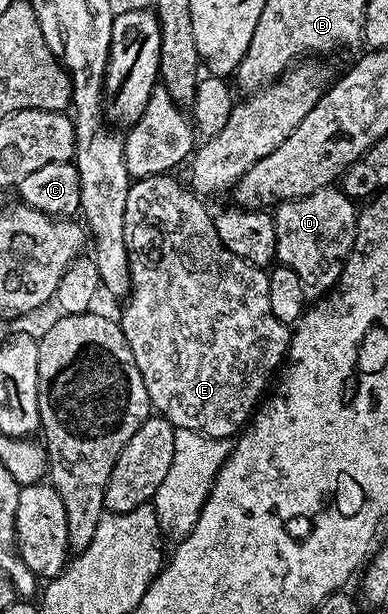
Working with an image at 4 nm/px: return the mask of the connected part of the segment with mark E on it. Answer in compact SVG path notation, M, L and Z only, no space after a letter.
M167 174L138 179L129 186L126 193L126 229L124 232L126 233L132 290L127 296L128 304L125 305L124 312L118 315L118 322L124 330L124 339L130 345L130 353L134 353L138 373L142 373L142 381L146 381L146 393L150 397L153 408L164 418L169 419L175 428L194 429L194 433L202 433L206 437L231 440L252 418L262 396L269 390L268 378L272 374L273 378L283 364L288 353L288 342L292 339L292 331L289 324L278 321L278 317L270 313L268 271L255 267L242 257L230 253L230 249L226 249L226 245L218 241L218 233L212 224L214 215L211 210L208 212L204 208L205 200L185 186L183 182L182 184L175 183L172 178L171 174Z

